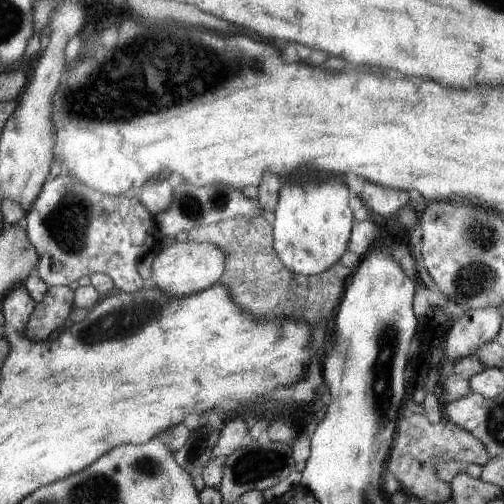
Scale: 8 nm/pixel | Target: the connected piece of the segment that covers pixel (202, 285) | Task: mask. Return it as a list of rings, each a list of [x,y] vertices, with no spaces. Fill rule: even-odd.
[[[175,241],[165,249],[157,249],[150,270],[152,273],[149,284],[158,286],[168,296],[184,298],[217,284],[224,272],[224,250],[220,250],[220,246],[214,246],[212,242]]]

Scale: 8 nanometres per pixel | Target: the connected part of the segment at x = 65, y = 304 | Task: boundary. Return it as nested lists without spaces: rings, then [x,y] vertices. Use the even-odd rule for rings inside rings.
[[[66,285],[49,287],[44,298],[39,303],[35,303],[34,310],[26,323],[26,328],[24,328],[26,338],[32,339],[32,342],[42,342],[55,336],[68,326],[68,316],[74,308],[74,296],[75,290]]]

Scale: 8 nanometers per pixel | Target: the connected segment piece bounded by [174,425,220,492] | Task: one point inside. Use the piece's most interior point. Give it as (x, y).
(197, 450)

